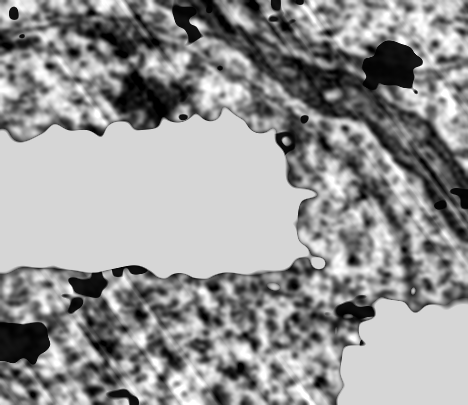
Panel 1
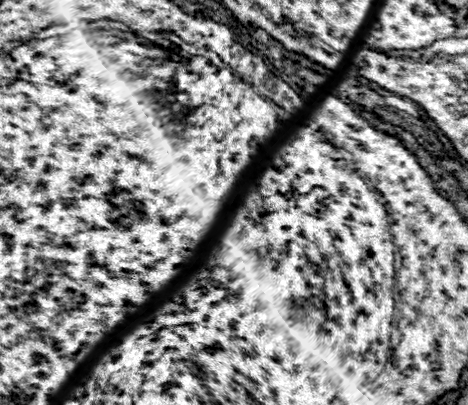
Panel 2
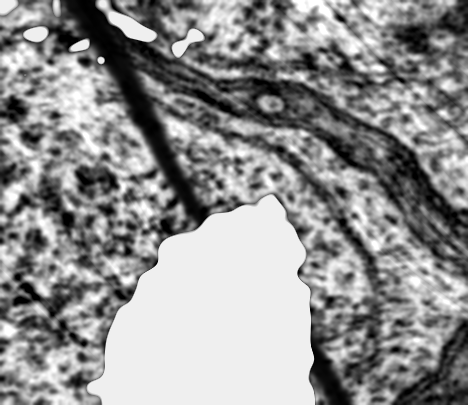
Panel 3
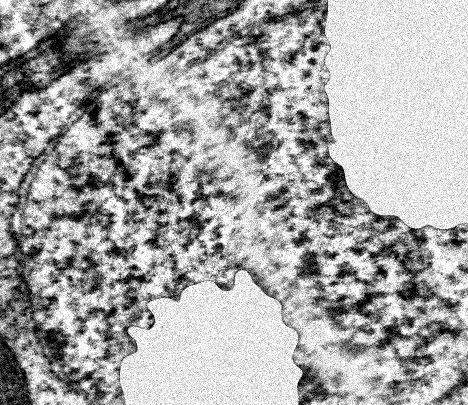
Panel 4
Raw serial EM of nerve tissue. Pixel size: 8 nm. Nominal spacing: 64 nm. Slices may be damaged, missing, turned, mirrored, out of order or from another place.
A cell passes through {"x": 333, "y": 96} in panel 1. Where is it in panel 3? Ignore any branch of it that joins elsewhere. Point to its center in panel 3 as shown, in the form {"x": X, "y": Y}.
{"x": 273, "y": 104}

